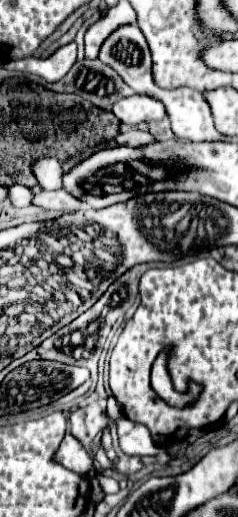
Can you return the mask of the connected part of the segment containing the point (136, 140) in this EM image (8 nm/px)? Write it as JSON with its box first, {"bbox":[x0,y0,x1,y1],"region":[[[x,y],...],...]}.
{"bbox":[114,130,154,146],"region":[[[128,130],[128,132],[120,132],[114,142],[118,146],[140,146],[140,144],[150,144],[154,138],[150,132],[146,130]]]}

